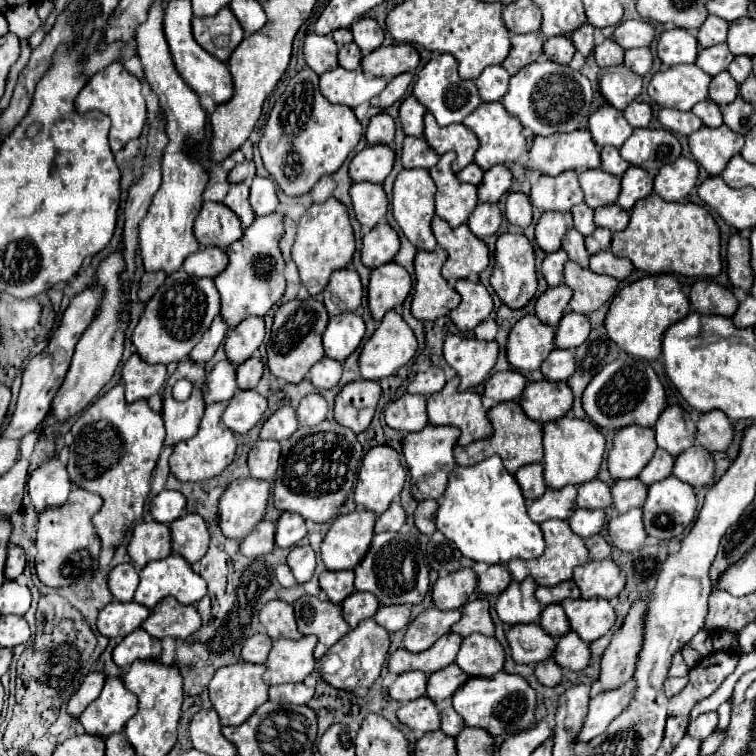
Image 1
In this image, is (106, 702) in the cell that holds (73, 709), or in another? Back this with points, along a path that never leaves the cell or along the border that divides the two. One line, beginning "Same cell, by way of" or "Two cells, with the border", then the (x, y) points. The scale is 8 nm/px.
Two cells, with the border (79, 719), (85, 712), (85, 709), (98, 698), (107, 677)

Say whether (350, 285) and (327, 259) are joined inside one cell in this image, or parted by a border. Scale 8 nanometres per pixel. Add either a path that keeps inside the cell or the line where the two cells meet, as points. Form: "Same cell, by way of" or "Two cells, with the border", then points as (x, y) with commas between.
Two cells, with the border (321, 296), (323, 291), (326, 289), (326, 286), (328, 285), (332, 272), (334, 272), (334, 270), (341, 270), (350, 266)

